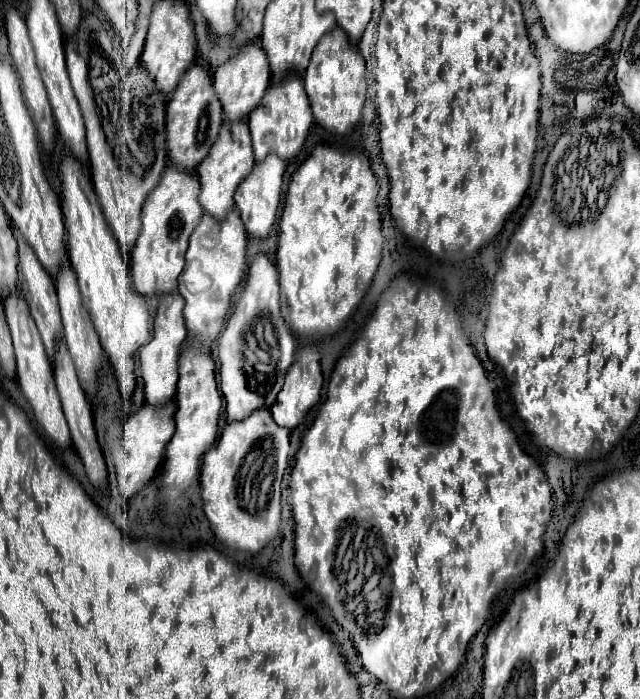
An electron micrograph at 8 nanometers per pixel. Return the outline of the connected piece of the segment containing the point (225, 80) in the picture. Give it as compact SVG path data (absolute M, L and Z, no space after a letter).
M259 42L245 46L235 58L221 64L215 70L215 92L217 92L221 108L223 108L223 120L225 122L247 120L249 114L261 104L263 94L269 88L269 84L271 84L269 60L265 56L265 50L259 46Z

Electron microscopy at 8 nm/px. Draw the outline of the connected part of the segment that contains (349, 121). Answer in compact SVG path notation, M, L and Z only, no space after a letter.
M335 28L321 38L321 44L317 44L317 48L313 50L303 84L311 102L313 118L321 128L333 134L353 132L365 104L365 60L359 54L357 46L349 44L341 28Z

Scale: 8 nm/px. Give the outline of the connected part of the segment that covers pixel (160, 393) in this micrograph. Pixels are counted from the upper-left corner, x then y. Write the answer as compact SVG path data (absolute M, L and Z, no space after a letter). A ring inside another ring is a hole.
M167 294L161 298L159 302L159 310L155 316L155 332L153 332L153 340L143 346L139 360L141 360L141 374L145 380L145 402L159 408L167 402L171 402L175 398L177 392L177 380L179 380L179 352L181 352L181 344L187 336L187 328L185 328L185 320L183 320L183 304L181 304L181 296L179 294Z

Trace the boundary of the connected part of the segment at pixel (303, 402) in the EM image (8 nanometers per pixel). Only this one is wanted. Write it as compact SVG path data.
M309 346L309 348L301 348L297 352L297 358L293 362L293 368L289 368L287 372L287 378L285 378L285 384L283 384L283 390L279 392L277 396L277 402L273 404L271 408L271 414L275 418L275 422L279 426L285 426L285 428L295 428L297 424L301 424L307 416L307 412L311 410L311 406L319 400L319 394L321 394L321 386L323 386L323 376L321 376L321 366L319 366L319 352L315 346Z

